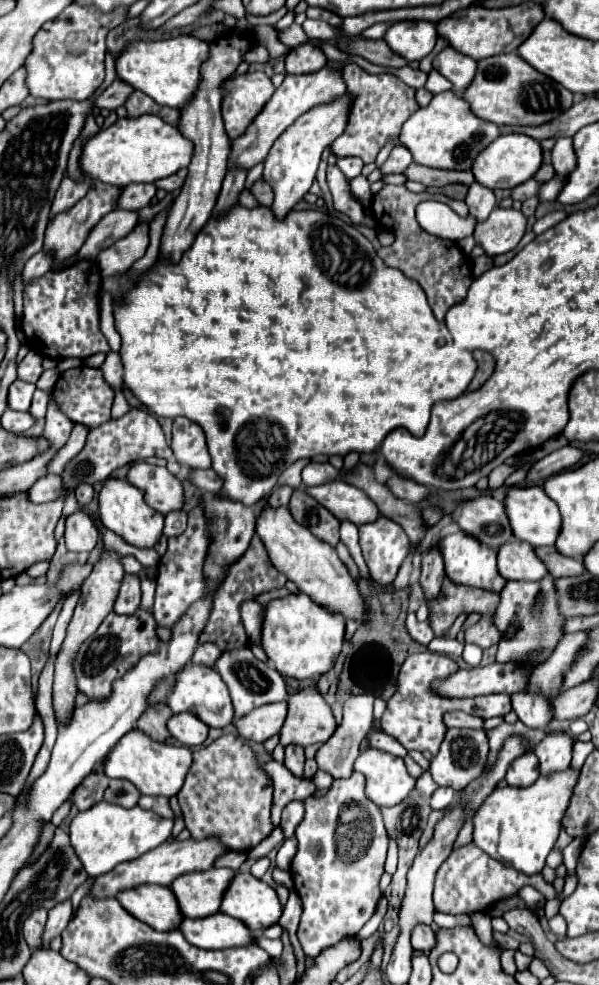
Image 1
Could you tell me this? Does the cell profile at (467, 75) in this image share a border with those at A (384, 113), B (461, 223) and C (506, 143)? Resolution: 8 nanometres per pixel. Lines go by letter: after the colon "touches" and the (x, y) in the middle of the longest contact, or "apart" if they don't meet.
A: apart
B: apart
C: apart

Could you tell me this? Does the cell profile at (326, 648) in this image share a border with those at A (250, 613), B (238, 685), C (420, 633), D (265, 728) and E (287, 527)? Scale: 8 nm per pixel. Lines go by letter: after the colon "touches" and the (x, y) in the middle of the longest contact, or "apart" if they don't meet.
A: touches (262, 626)
B: touches (277, 670)
C: apart
D: apart
E: touches (323, 605)

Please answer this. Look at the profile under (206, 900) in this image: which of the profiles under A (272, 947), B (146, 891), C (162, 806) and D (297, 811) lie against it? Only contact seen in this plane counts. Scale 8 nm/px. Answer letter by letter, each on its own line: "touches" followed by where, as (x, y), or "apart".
A: apart
B: touches (177, 902)
C: apart
D: apart

